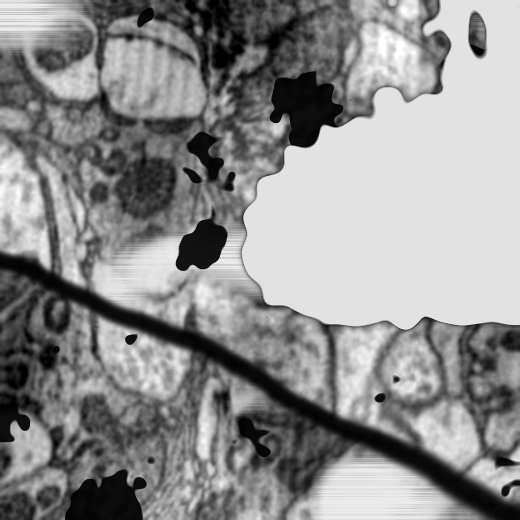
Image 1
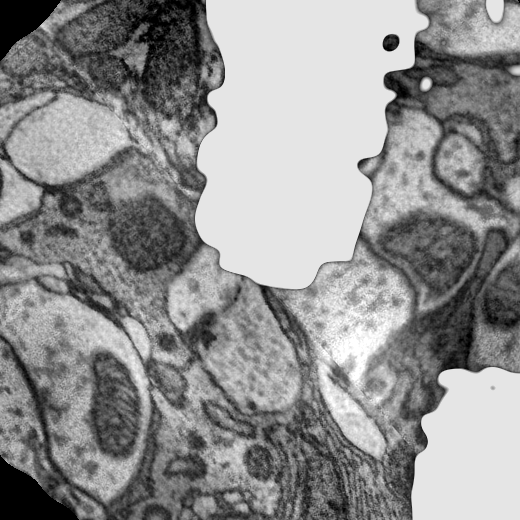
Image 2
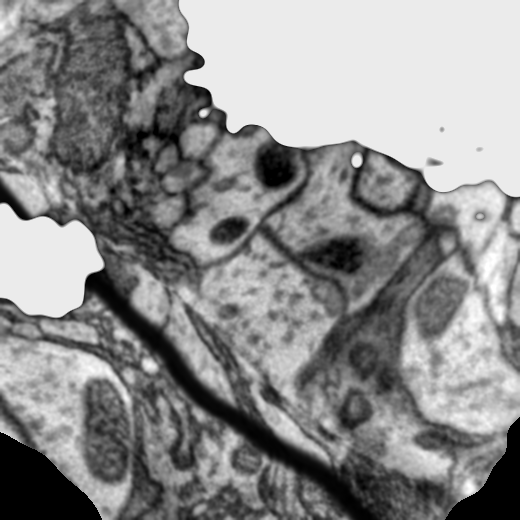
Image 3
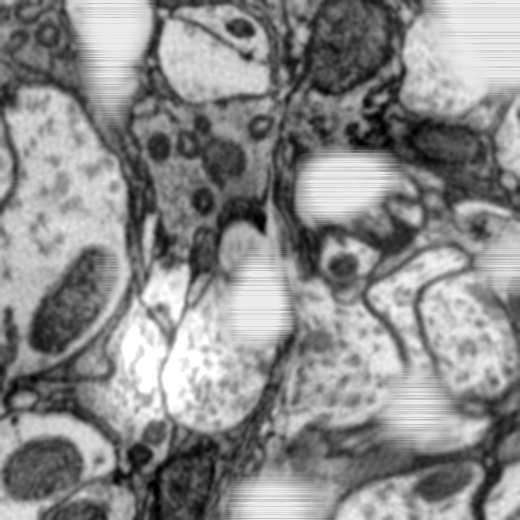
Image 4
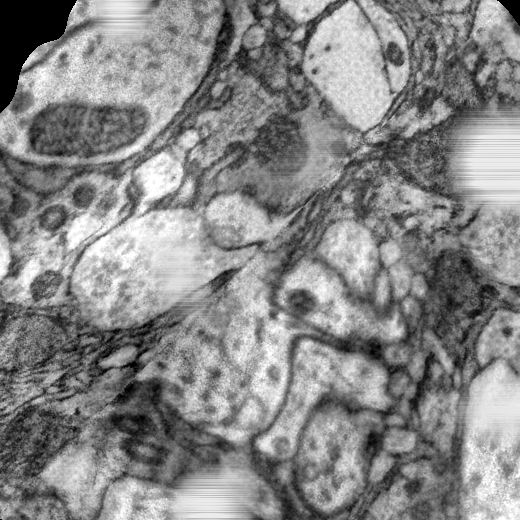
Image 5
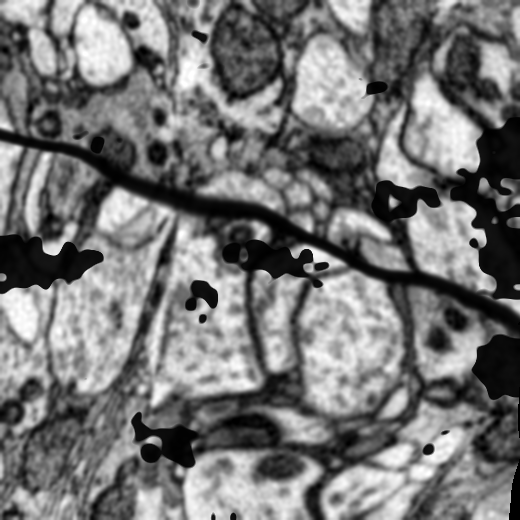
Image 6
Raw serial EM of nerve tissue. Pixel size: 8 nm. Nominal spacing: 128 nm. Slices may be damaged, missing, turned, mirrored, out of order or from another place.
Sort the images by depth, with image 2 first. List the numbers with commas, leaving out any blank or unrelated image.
2, 3, 1, 5, 4, 6

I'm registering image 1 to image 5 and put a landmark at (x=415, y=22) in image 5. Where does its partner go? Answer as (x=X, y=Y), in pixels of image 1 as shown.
(x=165, y=1)

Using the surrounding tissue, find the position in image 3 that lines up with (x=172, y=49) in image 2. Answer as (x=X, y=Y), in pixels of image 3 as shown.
(x=92, y=91)

